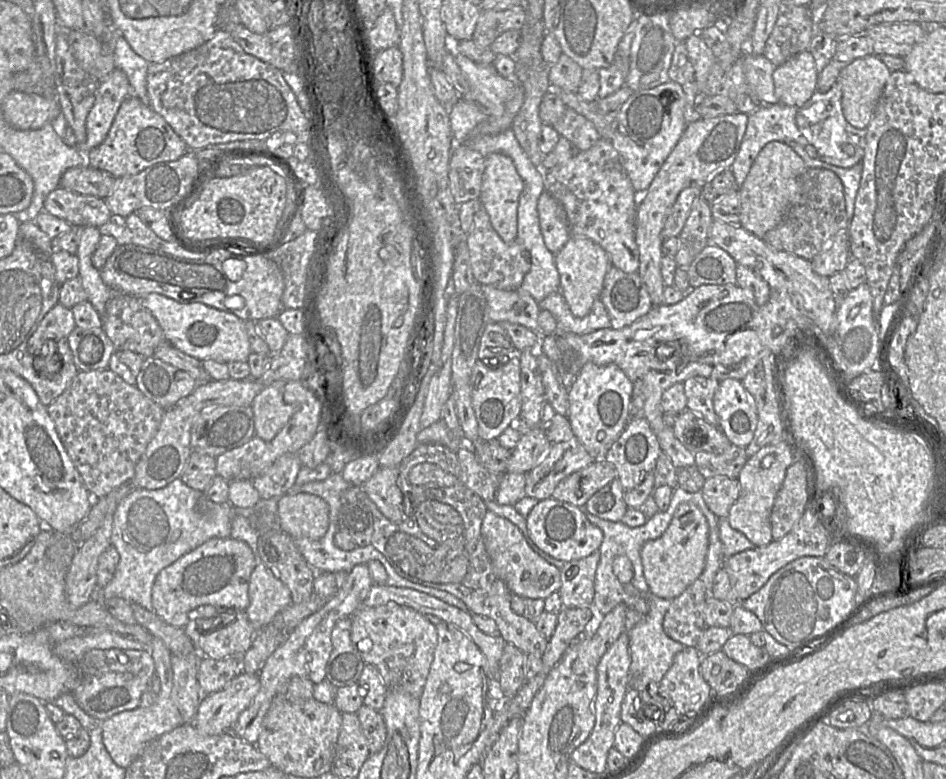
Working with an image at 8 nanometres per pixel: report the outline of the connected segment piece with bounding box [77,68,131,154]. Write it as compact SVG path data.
M116 68L99 83L95 103L86 119L86 140L77 147L82 153L86 154L104 141L122 102L130 92L126 74Z

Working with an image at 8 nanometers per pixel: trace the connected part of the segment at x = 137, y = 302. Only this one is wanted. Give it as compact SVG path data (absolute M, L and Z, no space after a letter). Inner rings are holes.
M114 292L107 301L102 317L102 329L114 344L115 350L130 350L143 357L152 357L155 350L167 342L162 328L142 304L142 299L121 292Z

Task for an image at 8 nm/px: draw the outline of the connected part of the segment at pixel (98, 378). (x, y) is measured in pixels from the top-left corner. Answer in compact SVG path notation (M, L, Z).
M109 368L79 371L65 391L46 407L68 455L93 499L106 496L133 478L136 464L156 435L165 412L136 385L128 384Z

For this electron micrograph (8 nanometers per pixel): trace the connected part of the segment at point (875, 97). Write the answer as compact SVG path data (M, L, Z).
M875 54L858 58L843 67L838 80L842 89L842 111L857 129L870 123L891 71Z

